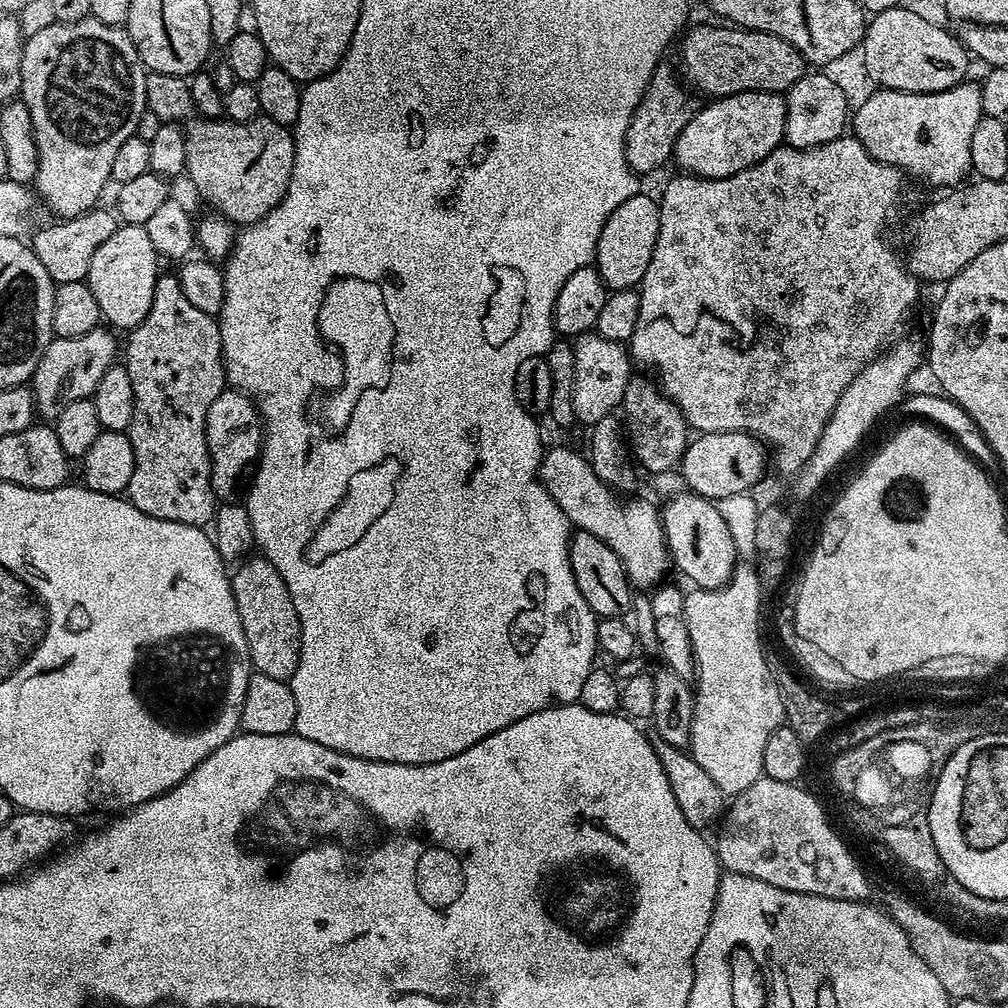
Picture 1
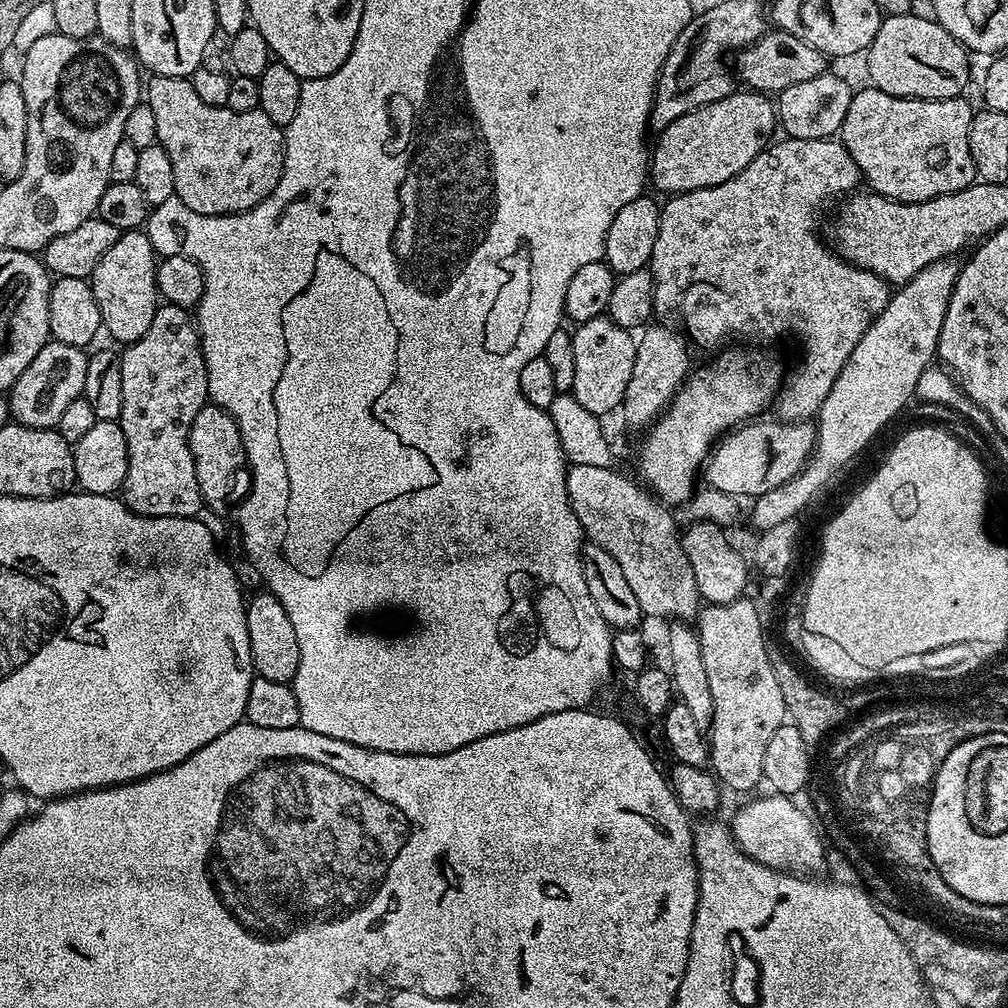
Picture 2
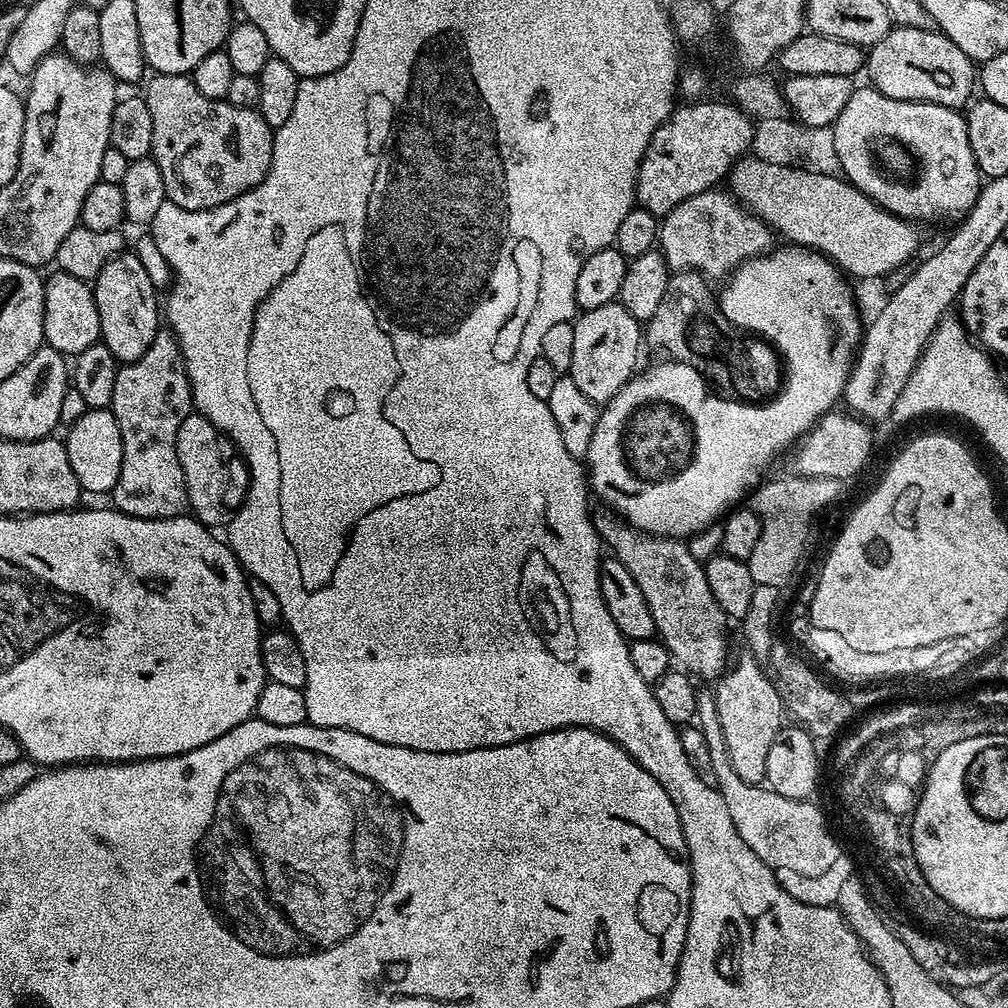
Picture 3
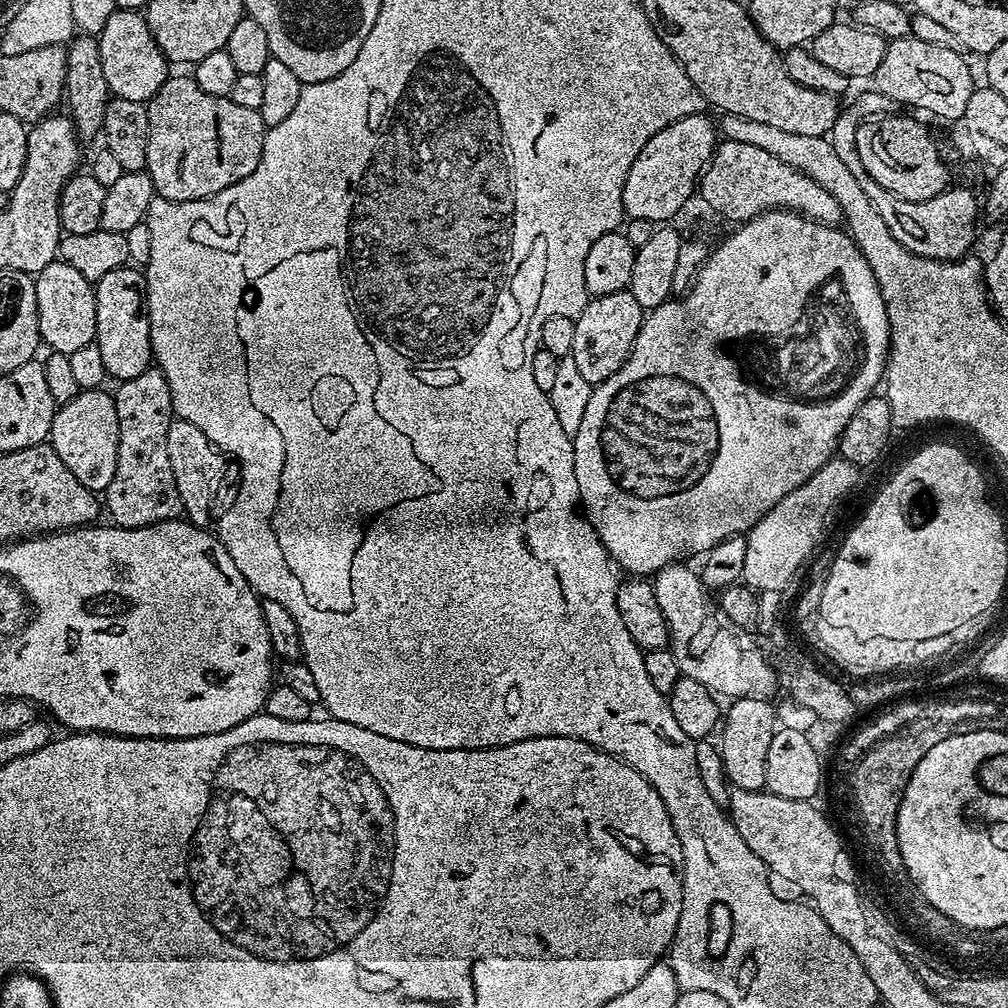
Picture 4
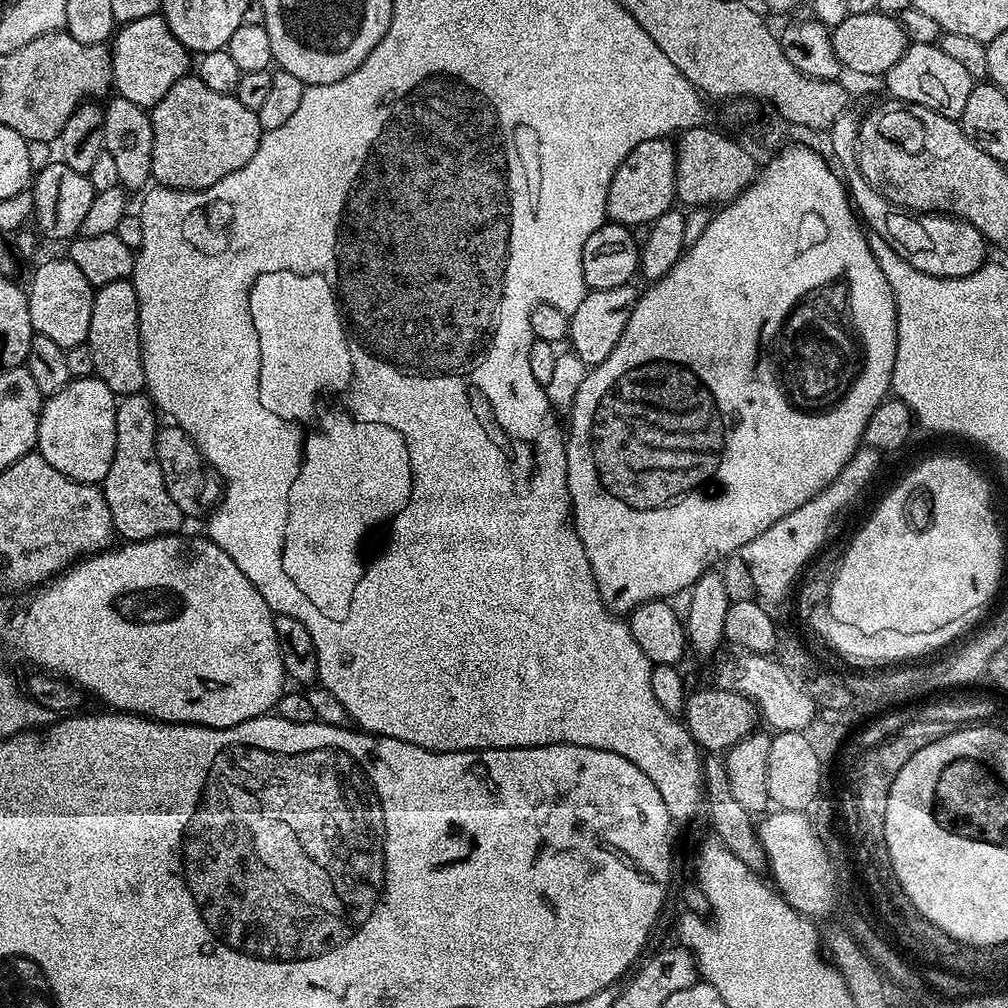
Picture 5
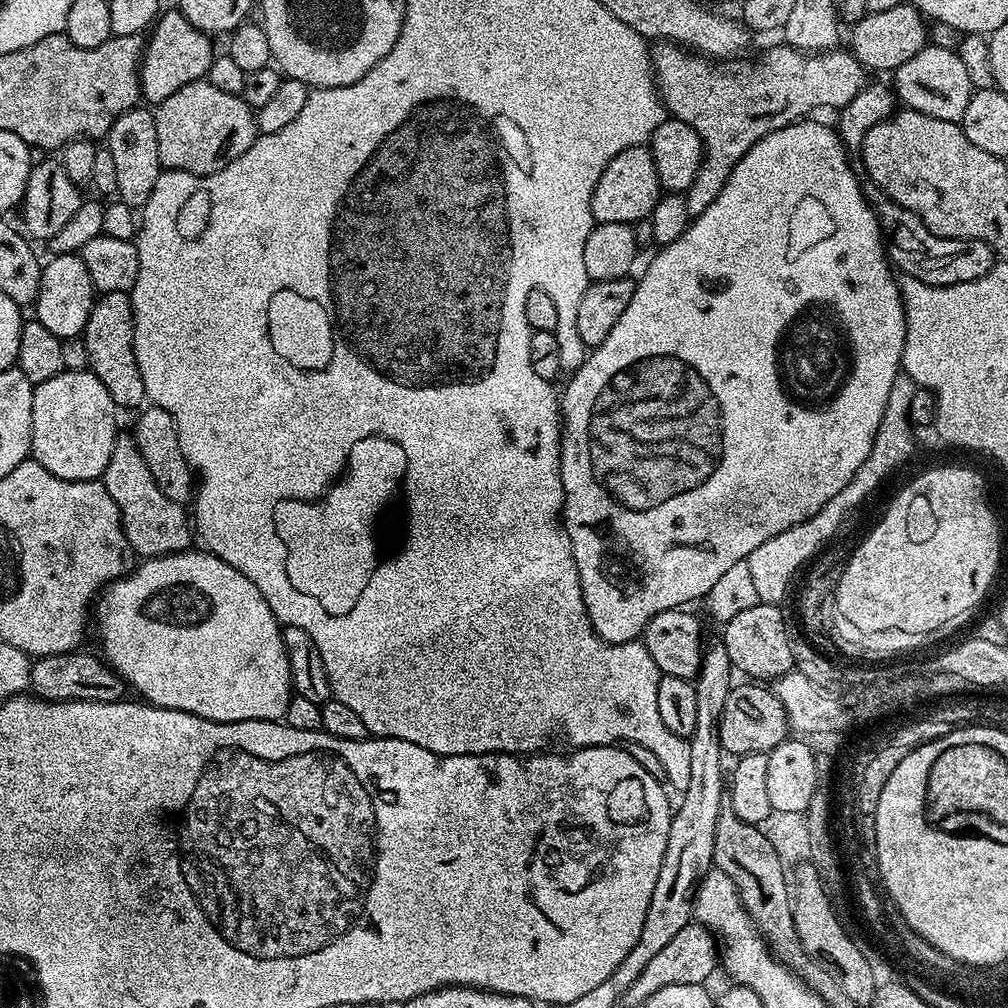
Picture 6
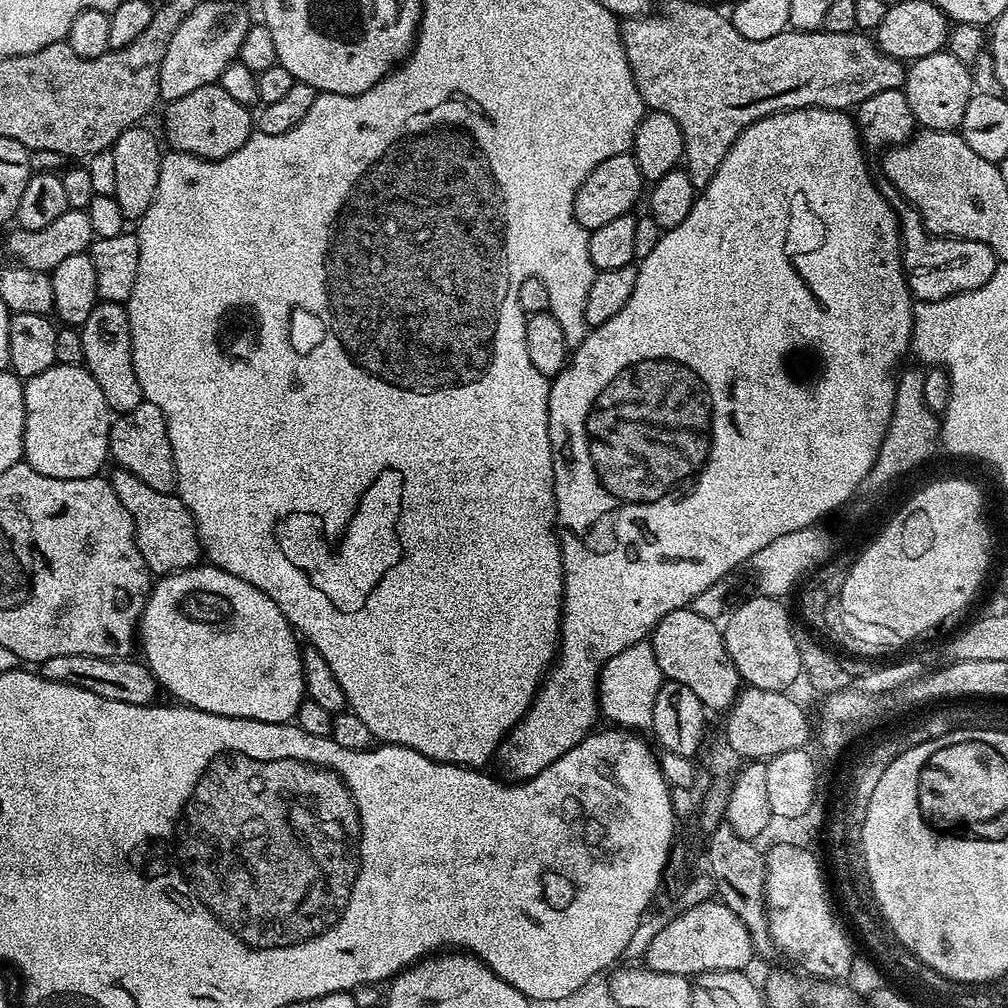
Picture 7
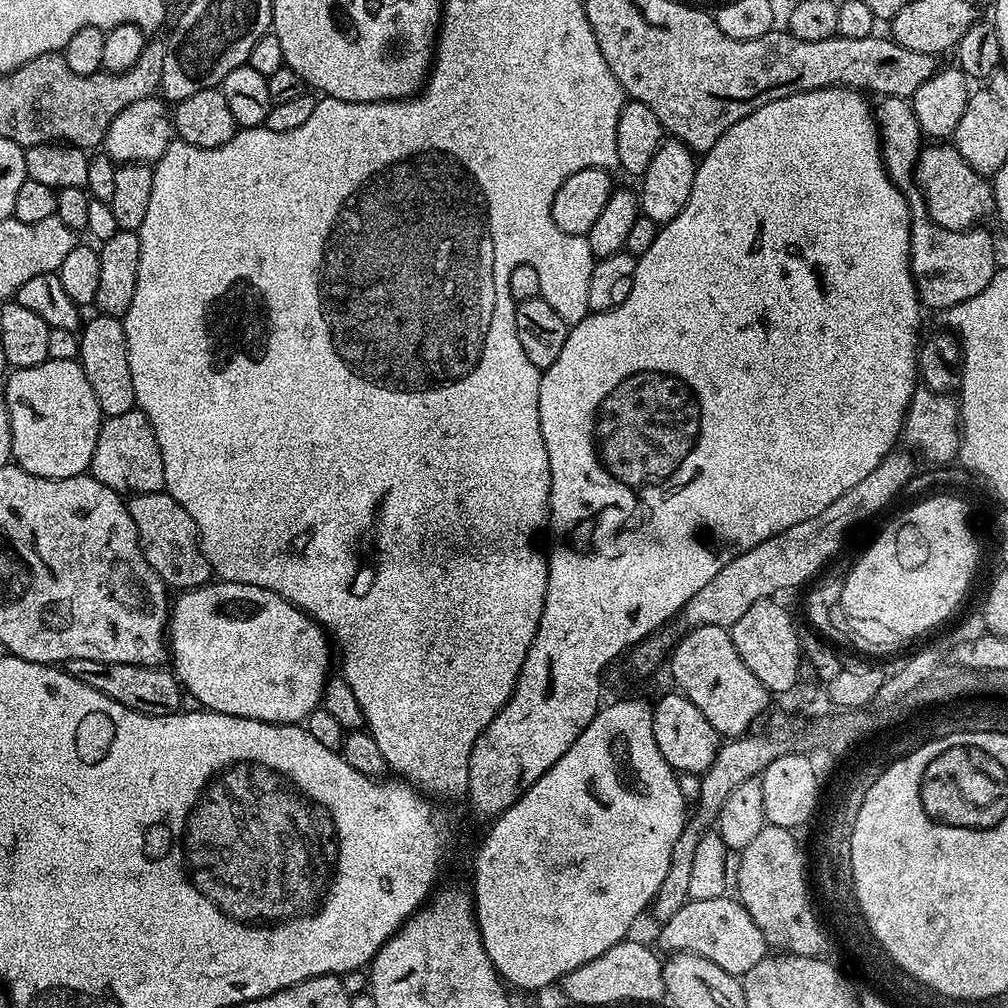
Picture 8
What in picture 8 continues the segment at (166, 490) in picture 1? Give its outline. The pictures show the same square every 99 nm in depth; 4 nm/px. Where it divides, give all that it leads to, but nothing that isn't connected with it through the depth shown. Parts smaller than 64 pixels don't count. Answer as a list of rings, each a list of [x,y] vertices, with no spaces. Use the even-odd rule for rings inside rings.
[[[166,491],[162,492],[137,492],[127,501],[130,518],[134,518],[136,533],[140,539],[140,549],[154,566],[156,573],[161,576],[172,590],[187,590],[201,588],[203,584],[213,579],[214,573],[206,554],[200,549],[200,538],[196,524],[174,502],[174,498]]]

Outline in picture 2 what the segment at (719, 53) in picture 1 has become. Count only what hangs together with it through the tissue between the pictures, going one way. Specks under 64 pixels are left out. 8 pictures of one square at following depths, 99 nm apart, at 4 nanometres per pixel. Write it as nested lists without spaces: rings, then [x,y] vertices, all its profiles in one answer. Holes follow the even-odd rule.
[[[779,30],[765,32],[761,40],[748,45],[739,53],[734,63],[734,72],[741,85],[765,94],[778,94],[786,90],[786,86],[794,86],[794,82],[807,82],[809,78],[818,78],[818,74],[829,71],[830,60],[823,52],[819,52],[802,38],[794,38],[794,34],[786,34]]]

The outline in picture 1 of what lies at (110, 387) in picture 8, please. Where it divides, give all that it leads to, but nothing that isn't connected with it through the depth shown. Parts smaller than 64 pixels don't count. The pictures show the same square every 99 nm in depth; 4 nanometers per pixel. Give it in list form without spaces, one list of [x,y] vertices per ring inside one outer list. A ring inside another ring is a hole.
[[[121,223],[114,234],[110,234],[108,241],[94,253],[86,283],[90,294],[94,294],[98,302],[98,310],[105,325],[113,329],[131,330],[141,324],[146,314],[150,314],[158,275],[156,260],[156,247],[154,242],[150,242],[147,227],[143,224]]]

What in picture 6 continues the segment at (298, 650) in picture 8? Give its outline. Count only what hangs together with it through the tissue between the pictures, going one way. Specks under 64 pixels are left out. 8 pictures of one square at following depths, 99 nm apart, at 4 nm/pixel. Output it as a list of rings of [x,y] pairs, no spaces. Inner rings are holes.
[[[189,550],[175,552],[169,556],[150,556],[141,559],[128,575],[121,580],[113,580],[103,589],[98,603],[94,608],[94,620],[100,623],[100,648],[103,659],[108,667],[119,672],[125,685],[137,692],[137,697],[143,698],[155,708],[169,708],[179,712],[189,712],[207,720],[218,722],[238,722],[239,720],[274,720],[283,721],[288,704],[293,698],[292,675],[290,662],[284,651],[284,634],[278,630],[278,621],[268,610],[268,603],[261,600],[260,593],[255,591],[250,578],[238,574],[234,566],[222,562],[213,552],[207,550]]]

